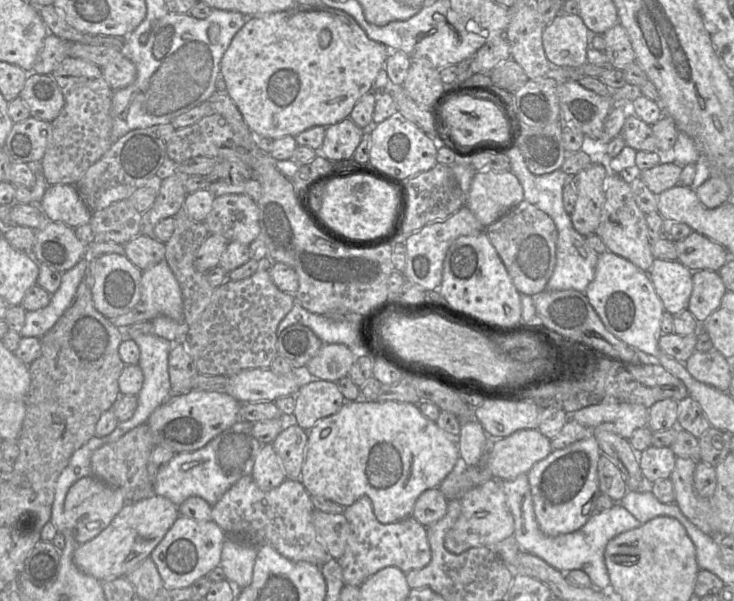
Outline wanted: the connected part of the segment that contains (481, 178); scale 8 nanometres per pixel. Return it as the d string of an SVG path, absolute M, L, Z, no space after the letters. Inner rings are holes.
M477 171L466 206L488 227L523 200L522 185L511 171Z

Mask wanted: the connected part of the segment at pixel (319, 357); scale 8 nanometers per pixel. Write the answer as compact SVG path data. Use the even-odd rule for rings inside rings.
M324 344L307 364L311 377L337 382L349 374L359 352L344 344Z

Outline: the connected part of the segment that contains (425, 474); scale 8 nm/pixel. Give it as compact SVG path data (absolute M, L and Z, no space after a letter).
M358 399L346 401L343 406L330 416L320 419L311 429L306 430L308 441L304 451L304 461L300 475L300 481L310 495L322 496L341 506L349 507L360 497L368 496L372 502L373 512L377 520L382 524L389 524L400 521L411 516L418 497L426 490L438 488L445 477L460 464L460 455L457 445L457 438L450 437L442 430L435 421L430 420L422 414L418 404L399 401L372 401Z

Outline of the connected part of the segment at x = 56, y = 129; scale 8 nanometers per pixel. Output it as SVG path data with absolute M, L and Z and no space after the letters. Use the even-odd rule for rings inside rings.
M65 58L51 75L64 96L64 106L60 114L51 122L50 138L45 154L40 161L40 172L49 186L57 184L75 186L88 168L96 163L113 144L110 109L114 90L106 82L101 67L81 58Z

